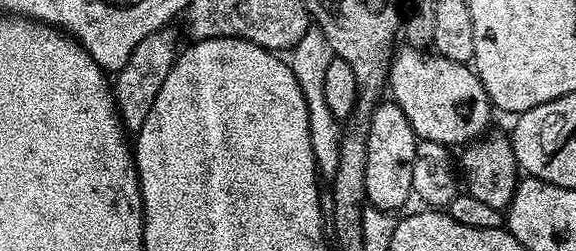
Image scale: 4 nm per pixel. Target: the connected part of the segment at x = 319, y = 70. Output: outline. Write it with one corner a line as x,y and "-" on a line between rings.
309,28
306,36
302,36
302,40
298,40
298,44
293,46
290,51
290,65
298,80
298,88
302,88
302,96
306,100
306,108
308,109
310,148
316,157
319,173
328,180
331,180
338,168
338,152
340,151
340,135
342,133
341,119
336,118
334,112
330,112
330,107
326,104
326,68
330,65
333,56
332,41
319,28

